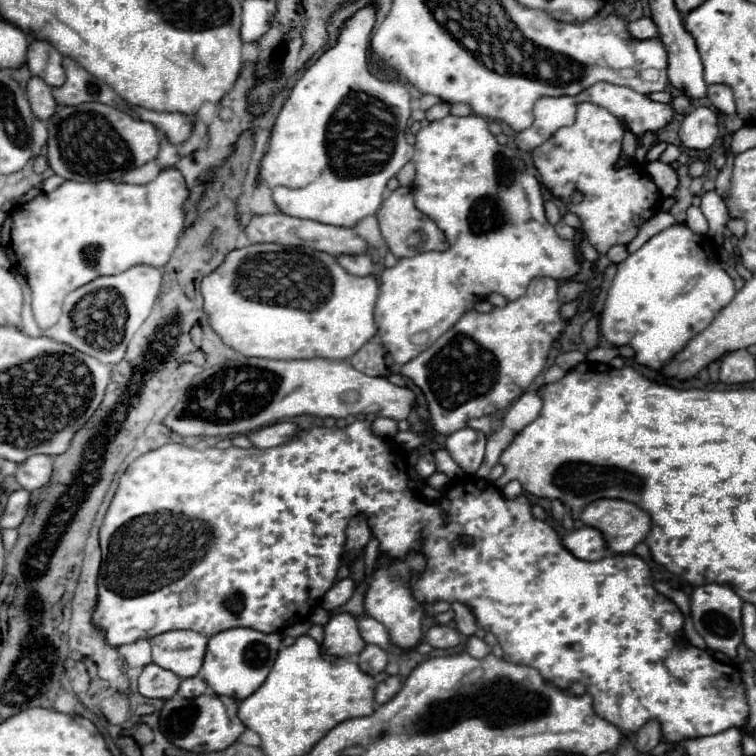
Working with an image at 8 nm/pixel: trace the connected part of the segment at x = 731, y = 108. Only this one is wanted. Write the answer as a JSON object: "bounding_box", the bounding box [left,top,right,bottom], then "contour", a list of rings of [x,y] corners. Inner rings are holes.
{"bounding_box":[708,85,736,115],"contour":[[[708,85],[708,99],[722,113],[726,113],[726,115],[736,113],[734,93],[732,93],[730,87],[726,87],[726,85]]]}

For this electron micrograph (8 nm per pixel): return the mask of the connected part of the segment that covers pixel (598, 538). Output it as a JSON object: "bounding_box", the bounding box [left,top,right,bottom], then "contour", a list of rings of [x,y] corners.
{"bounding_box":[564,527,608,561],"contour":[[[580,527],[564,537],[564,547],[584,561],[598,561],[608,555],[604,535],[594,527]]]}

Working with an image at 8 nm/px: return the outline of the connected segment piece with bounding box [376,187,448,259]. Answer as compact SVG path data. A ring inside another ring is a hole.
M398 187L396 191L390 193L390 197L382 203L382 207L376 213L380 227L382 227L382 237L388 245L388 249L394 253L394 257L414 257L422 251L444 251L448 247L442 231L436 227L430 217L422 215L414 207L414 197L408 187Z

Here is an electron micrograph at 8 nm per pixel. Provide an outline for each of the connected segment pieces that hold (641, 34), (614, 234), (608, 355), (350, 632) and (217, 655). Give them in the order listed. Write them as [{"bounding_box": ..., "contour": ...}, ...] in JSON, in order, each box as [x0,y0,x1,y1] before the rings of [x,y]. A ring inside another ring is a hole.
[{"bounding_box":[628,17,658,41],"contour":[[[646,17],[630,23],[630,25],[628,25],[628,33],[630,33],[632,39],[640,39],[640,41],[658,37],[658,29],[656,29],[654,21],[652,21],[652,19],[646,19]]]},{"bounding_box":[532,103,662,253],"contour":[[[580,103],[574,125],[560,127],[546,143],[542,143],[540,147],[536,147],[532,151],[532,161],[540,173],[542,185],[554,197],[562,199],[564,205],[570,203],[570,195],[574,191],[582,191],[584,199],[582,199],[582,203],[574,205],[574,215],[580,217],[586,237],[588,237],[590,245],[594,249],[598,249],[598,253],[608,253],[608,249],[614,245],[628,245],[638,235],[638,229],[654,213],[660,211],[658,203],[660,203],[662,195],[646,171],[642,175],[640,167],[638,165],[634,167],[634,163],[628,163],[624,167],[614,167],[622,153],[622,137],[624,137],[624,129],[622,129],[618,117],[614,117],[610,111],[606,111],[604,107],[598,107],[594,103]]]},{"bounding_box":[587,346,634,365],"contour":[[[622,346],[619,348],[596,347],[595,349],[593,349],[592,351],[590,351],[587,354],[587,358],[588,358],[588,360],[590,360],[592,362],[603,363],[603,364],[609,365],[610,361],[616,356],[621,356],[621,357],[625,358],[626,347],[629,347],[631,355],[632,355],[634,350],[630,346]]]},{"bounding_box":[324,613,366,657],"contour":[[[336,613],[324,627],[324,653],[334,657],[358,655],[366,647],[358,633],[356,619],[350,613]]]},{"bounding_box":[198,627,282,699],"contour":[[[244,627],[220,631],[208,639],[204,665],[198,675],[206,679],[208,687],[216,695],[246,699],[268,677],[274,659],[280,651],[280,643],[282,643],[282,633],[260,633],[256,629],[244,629]]]}]

